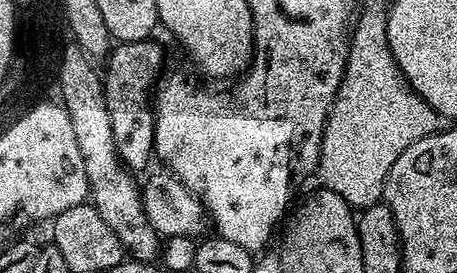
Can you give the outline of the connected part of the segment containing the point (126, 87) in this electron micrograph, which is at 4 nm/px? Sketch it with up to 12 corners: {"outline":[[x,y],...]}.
{"outline":[[153,38],[111,46],[106,108],[118,158],[154,155],[152,92],[166,55]]}

